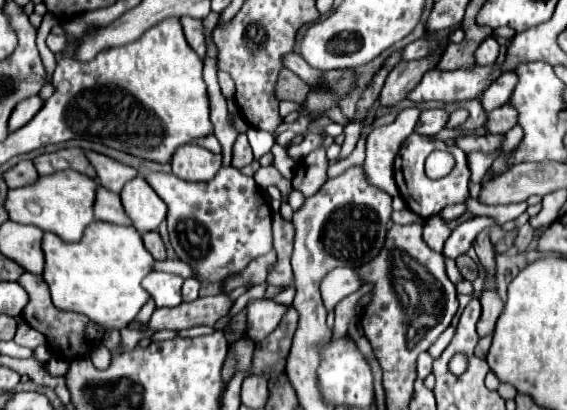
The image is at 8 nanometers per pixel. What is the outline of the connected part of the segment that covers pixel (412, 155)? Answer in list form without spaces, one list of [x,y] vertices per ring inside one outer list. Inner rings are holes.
[[[411,134],[411,136],[407,138],[407,142],[401,146],[399,154],[395,156],[393,170],[395,170],[395,182],[397,182],[397,188],[399,188],[401,198],[405,200],[407,208],[413,210],[413,212],[415,212],[417,216],[421,216],[421,218],[431,218],[431,216],[439,214],[445,206],[463,204],[463,202],[469,198],[467,182],[469,182],[469,178],[471,178],[471,172],[469,172],[469,166],[467,166],[467,156],[465,156],[465,152],[459,150],[457,146],[447,146],[447,144],[441,142],[441,140],[429,140],[427,136]],[[433,150],[445,150],[445,152],[453,154],[453,158],[455,158],[455,176],[443,176],[443,178],[439,178],[439,180],[431,180],[431,178],[425,174],[423,164],[425,164],[427,156],[429,156]]]

